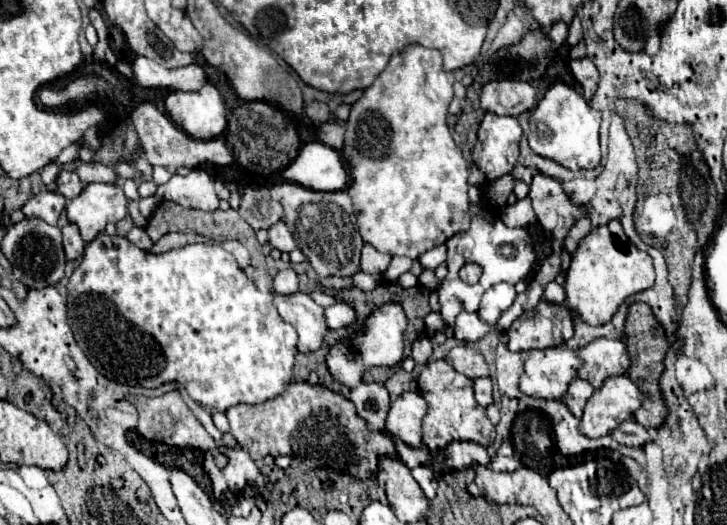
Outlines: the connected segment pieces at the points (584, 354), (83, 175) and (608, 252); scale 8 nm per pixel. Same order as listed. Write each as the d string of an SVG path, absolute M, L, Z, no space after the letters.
M610 338L594 340L592 344L580 348L578 356L584 360L584 368L580 368L580 378L588 380L594 388L602 388L604 380L608 380L608 378L628 376L628 370L632 366L632 358L628 354L628 346L624 340L610 340Z
M78 162L76 174L80 176L82 182L92 184L92 182L104 182L104 184L116 184L118 182L118 174L114 168L104 166L104 164L96 164L96 162Z
M612 220L608 226L596 228L590 236L586 236L572 256L570 272L564 284L566 304L570 310L576 310L588 324L600 326L612 320L628 296L652 288L654 278L656 272L652 256L644 250L638 250L624 234L622 224L618 220Z

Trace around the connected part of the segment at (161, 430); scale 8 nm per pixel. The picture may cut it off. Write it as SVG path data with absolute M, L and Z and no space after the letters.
M172 390L164 396L158 398L130 398L134 402L134 406L138 408L138 432L146 438L146 440L154 440L154 442L162 442L168 446L176 446L176 448L198 448L202 452L212 452L216 448L212 436L204 430L204 426L194 418L194 414L190 412L190 408L184 404L184 400L180 398L178 390Z

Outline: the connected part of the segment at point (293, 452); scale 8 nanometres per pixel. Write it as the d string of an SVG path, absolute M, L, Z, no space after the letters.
M294 382L272 400L232 406L226 410L226 416L230 422L230 434L250 452L252 460L262 460L268 454L274 458L306 458L308 468L332 468L356 480L368 480L378 474L382 454L398 458L396 444L386 432L382 436L382 432L370 430L348 398L322 384Z

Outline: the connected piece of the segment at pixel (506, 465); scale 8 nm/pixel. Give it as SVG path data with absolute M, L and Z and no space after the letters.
M502 444L498 448L498 452L494 454L492 462L490 462L490 468L496 470L496 472L514 472L520 464L514 460L514 450L512 450L512 444Z

